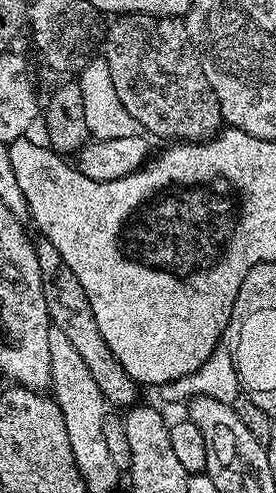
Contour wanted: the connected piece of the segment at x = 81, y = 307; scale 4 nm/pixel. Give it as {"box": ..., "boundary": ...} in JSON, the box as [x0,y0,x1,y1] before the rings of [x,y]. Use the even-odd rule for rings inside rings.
{"box":[33,239,139,407],"boundary":[[[41,239],[34,244],[33,250],[39,259],[39,275],[43,283],[43,299],[47,299],[47,311],[52,328],[63,331],[67,339],[79,351],[83,363],[87,363],[87,371],[91,371],[91,379],[99,383],[99,391],[103,391],[106,402],[110,406],[125,405],[132,407],[138,404],[139,386],[123,371],[119,359],[111,355],[103,335],[99,332],[99,323],[95,323],[95,311],[91,311],[91,303],[87,291],[83,291],[83,283],[75,279],[75,271],[63,263],[63,255],[55,251],[50,241]]]}

